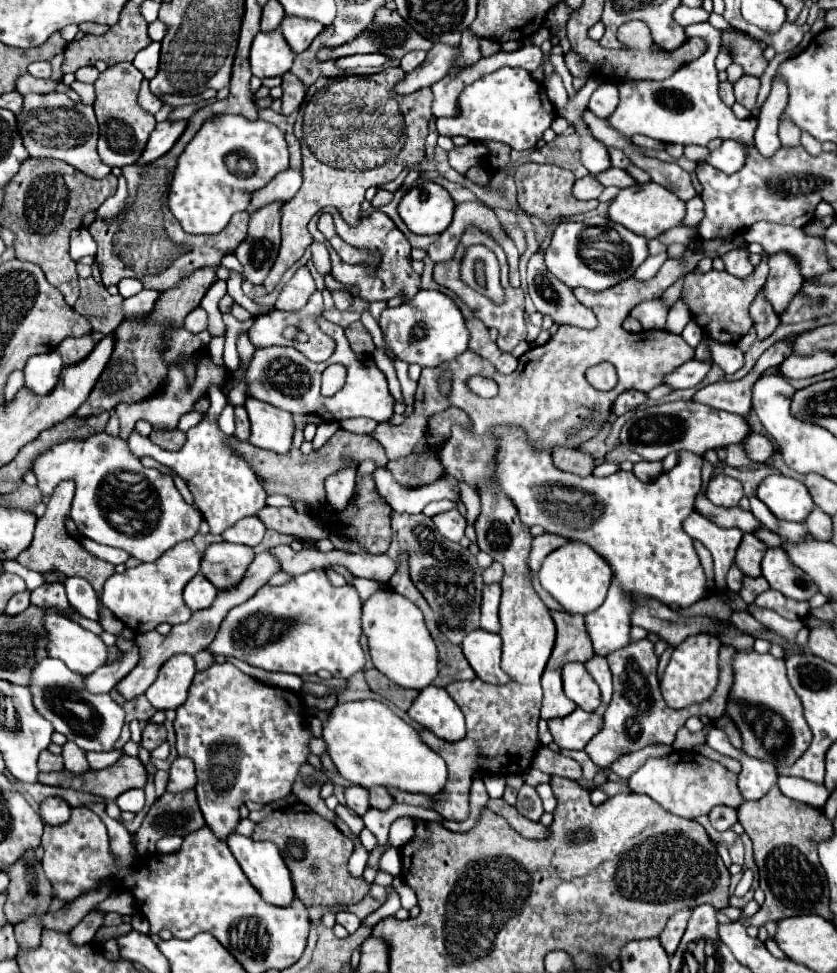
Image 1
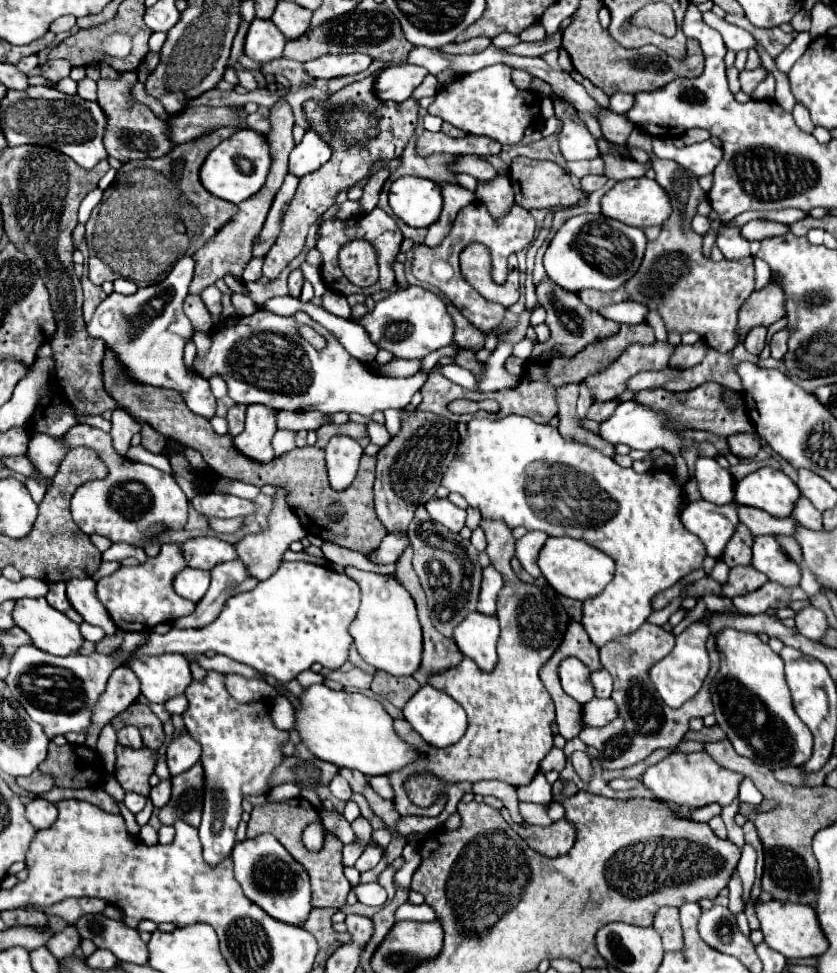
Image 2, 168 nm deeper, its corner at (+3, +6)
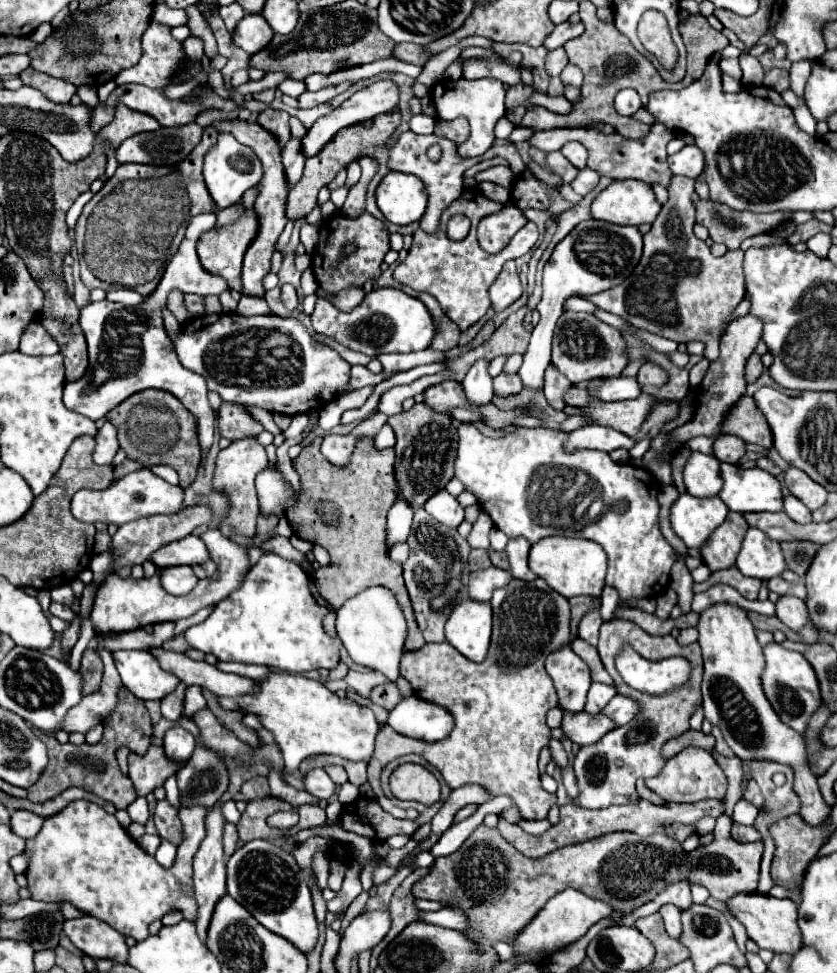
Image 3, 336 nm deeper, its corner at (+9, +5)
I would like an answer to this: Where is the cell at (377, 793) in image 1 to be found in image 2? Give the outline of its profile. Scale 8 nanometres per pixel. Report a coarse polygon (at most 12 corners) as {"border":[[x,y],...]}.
{"border":[[340,768],[352,790],[362,794],[368,786],[368,776],[358,770]]}

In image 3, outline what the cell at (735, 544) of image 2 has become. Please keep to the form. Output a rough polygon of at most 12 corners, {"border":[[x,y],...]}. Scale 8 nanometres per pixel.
{"border":[[728,513],[700,555],[714,573],[730,569],[742,547],[748,523]]}

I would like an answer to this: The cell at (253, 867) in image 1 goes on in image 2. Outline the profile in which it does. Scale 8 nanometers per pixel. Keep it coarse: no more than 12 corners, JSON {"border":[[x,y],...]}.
{"border":[[272,834],[238,842],[234,876],[276,920],[304,924],[308,874]]}

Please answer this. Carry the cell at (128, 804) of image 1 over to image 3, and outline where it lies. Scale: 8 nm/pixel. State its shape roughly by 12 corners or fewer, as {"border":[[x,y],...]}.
{"border":[[146,797],[128,805],[132,821],[146,825],[150,817]]}

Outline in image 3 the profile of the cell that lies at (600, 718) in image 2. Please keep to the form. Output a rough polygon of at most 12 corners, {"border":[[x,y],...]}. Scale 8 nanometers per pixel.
{"border":[[616,695],[602,713],[626,725],[640,707],[626,695]]}

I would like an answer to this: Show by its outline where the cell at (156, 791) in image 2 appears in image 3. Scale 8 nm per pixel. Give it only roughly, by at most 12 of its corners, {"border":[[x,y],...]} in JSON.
{"border":[[158,801],[154,823],[160,839],[182,843],[178,811]]}

